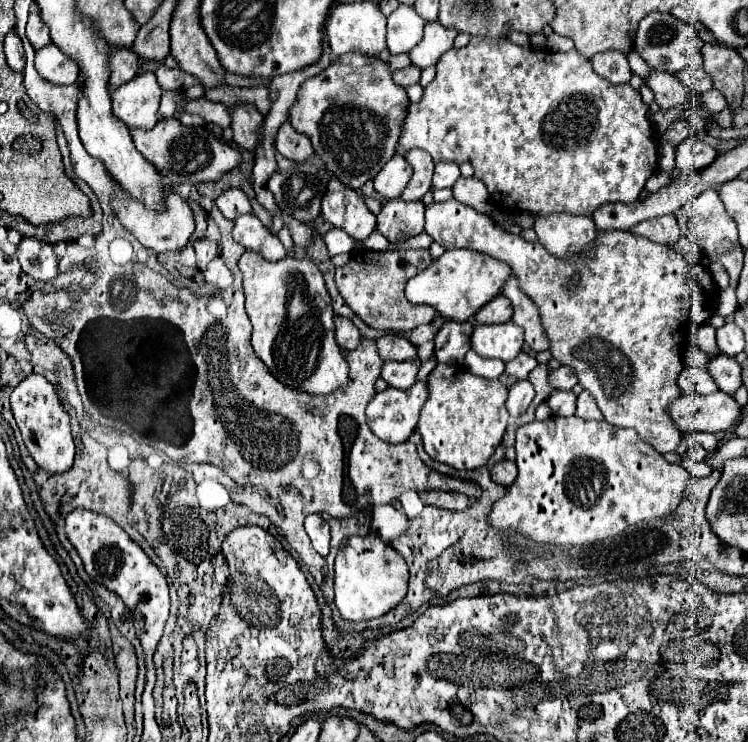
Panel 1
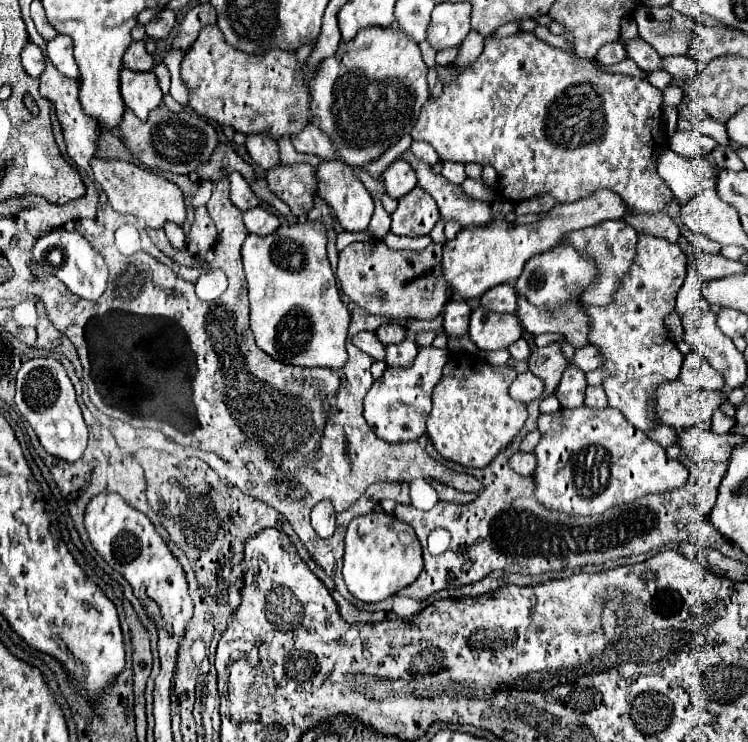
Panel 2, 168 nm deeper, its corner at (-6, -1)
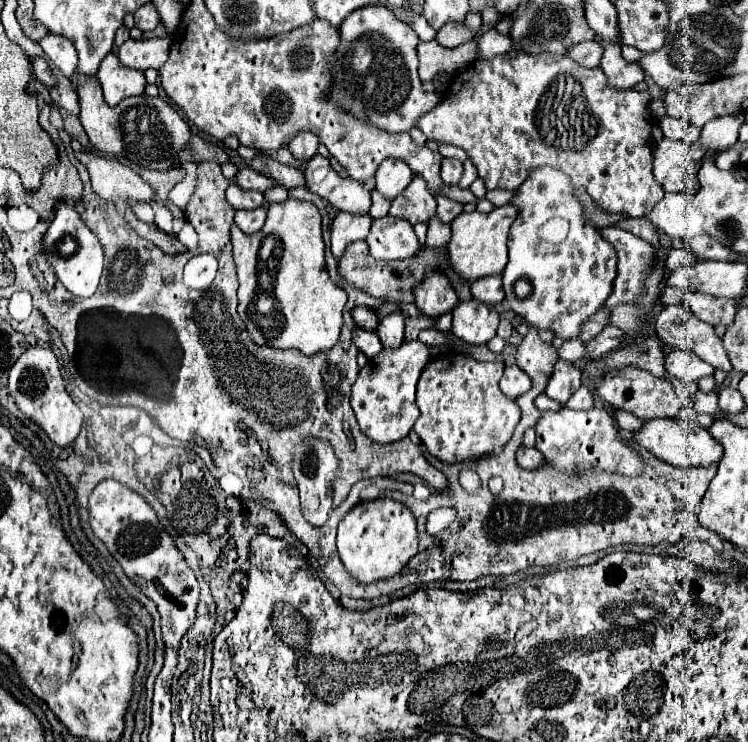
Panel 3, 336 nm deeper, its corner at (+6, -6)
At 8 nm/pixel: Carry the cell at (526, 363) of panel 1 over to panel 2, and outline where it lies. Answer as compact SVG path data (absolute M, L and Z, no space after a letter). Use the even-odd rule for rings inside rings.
M524 339L516 341L516 345L512 345L512 349L510 349L510 355L512 355L514 361L526 361L526 359L530 357L530 347L528 347L528 343L526 343Z

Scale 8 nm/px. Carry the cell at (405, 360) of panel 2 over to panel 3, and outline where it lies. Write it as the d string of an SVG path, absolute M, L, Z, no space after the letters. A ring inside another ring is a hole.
M402 312L388 314L386 318L380 320L380 324L376 328L376 334L380 336L384 348L400 346L400 342L404 340L404 320L406 320L406 316Z

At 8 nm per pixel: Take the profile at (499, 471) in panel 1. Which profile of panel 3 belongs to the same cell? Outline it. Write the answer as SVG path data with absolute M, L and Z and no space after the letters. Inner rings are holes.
M522 446L522 448L518 450L516 458L518 458L518 464L520 464L522 468L528 468L528 470L540 468L540 466L544 464L544 456L542 456L536 448L524 448L524 446Z

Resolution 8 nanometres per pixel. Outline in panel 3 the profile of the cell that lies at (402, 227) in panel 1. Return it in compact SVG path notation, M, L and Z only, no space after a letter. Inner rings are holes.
M414 176L408 188L392 200L390 214L394 218L408 218L410 224L428 222L428 218L436 214L436 198L432 198L426 186L426 180L420 176Z

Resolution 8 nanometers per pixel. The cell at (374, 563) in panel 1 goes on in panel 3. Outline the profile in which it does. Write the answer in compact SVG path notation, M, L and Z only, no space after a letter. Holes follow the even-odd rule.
M390 498L360 502L338 524L338 552L346 570L360 582L396 576L418 552L416 518L410 508Z

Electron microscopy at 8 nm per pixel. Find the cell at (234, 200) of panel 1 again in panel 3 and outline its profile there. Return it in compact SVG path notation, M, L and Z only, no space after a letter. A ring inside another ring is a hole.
M230 184L230 186L228 186L226 198L228 198L228 202L230 202L236 210L240 210L240 208L244 208L244 210L254 210L254 208L262 206L262 202L264 202L262 192L258 192L258 190L242 190L242 188L236 186L236 184Z

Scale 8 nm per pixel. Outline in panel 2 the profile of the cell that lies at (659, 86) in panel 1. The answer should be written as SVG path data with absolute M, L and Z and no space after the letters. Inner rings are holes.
M640 37L632 39L632 41L626 45L626 53L628 53L628 57L634 59L634 61L638 63L638 67L644 69L646 73L664 71L662 61L660 61L660 55L658 55L646 41L642 41Z

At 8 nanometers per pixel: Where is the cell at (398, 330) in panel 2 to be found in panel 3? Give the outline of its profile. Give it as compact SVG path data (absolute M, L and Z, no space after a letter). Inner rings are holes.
M356 306L356 308L352 308L352 318L354 318L354 322L360 326L360 328L364 328L364 330L376 330L376 326L378 326L378 318L376 318L376 314L374 314L374 310L370 310L370 308L366 308L366 306Z

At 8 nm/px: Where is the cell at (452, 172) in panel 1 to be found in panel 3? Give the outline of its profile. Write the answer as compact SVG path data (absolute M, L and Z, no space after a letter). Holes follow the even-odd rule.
M444 158L442 160L442 182L444 184L458 184L462 178L464 166L456 158Z

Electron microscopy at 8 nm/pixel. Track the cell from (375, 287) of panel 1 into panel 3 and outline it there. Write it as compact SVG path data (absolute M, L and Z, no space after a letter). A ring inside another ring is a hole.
M356 240L346 248L344 256L340 258L340 272L352 286L366 290L368 294L380 300L392 300L400 304L400 302L414 302L414 286L420 280L418 274L424 274L426 268L440 268L442 262L444 258L436 250L428 250L428 248L424 248L420 256L412 260L388 260L388 262L376 260L368 250L366 240Z

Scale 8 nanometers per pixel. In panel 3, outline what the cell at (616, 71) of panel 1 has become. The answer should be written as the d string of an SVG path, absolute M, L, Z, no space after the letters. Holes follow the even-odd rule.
M588 40L588 42L580 42L580 44L572 46L566 54L568 54L572 60L576 60L580 66L596 68L596 66L600 66L602 46L600 46L596 40Z

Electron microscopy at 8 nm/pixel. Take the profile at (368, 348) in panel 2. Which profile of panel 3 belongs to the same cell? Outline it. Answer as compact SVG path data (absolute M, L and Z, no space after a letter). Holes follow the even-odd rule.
M356 328L354 330L354 338L352 338L358 346L360 352L364 352L368 358L374 358L384 346L380 344L380 338L376 336L376 332L370 332L370 330L362 330L362 328Z

